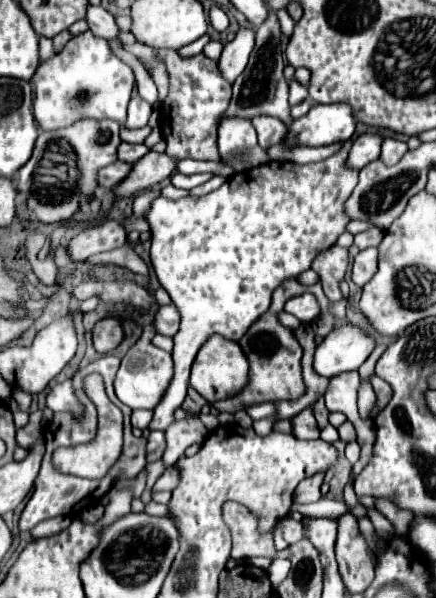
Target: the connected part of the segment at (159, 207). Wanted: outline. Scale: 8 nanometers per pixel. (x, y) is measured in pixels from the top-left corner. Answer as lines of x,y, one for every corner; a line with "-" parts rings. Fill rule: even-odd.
346,141
342,151
320,163
298,165
290,161
272,161
242,173
232,175
220,189
202,197
168,199
156,197
146,211
144,219
152,233
152,267
158,275
160,285
168,291
180,313
180,329
174,335
174,379
154,409
154,419
150,429
166,431
174,421
172,413
178,409
186,397
190,367
202,343
210,335
222,335
224,339
236,341
250,329
250,325
268,311
270,297
274,289
286,279
298,277
302,271
310,269
314,257
336,243
336,239
346,231
350,217
344,211
346,199
352,195
358,183
358,171
346,167
346,157
352,141

